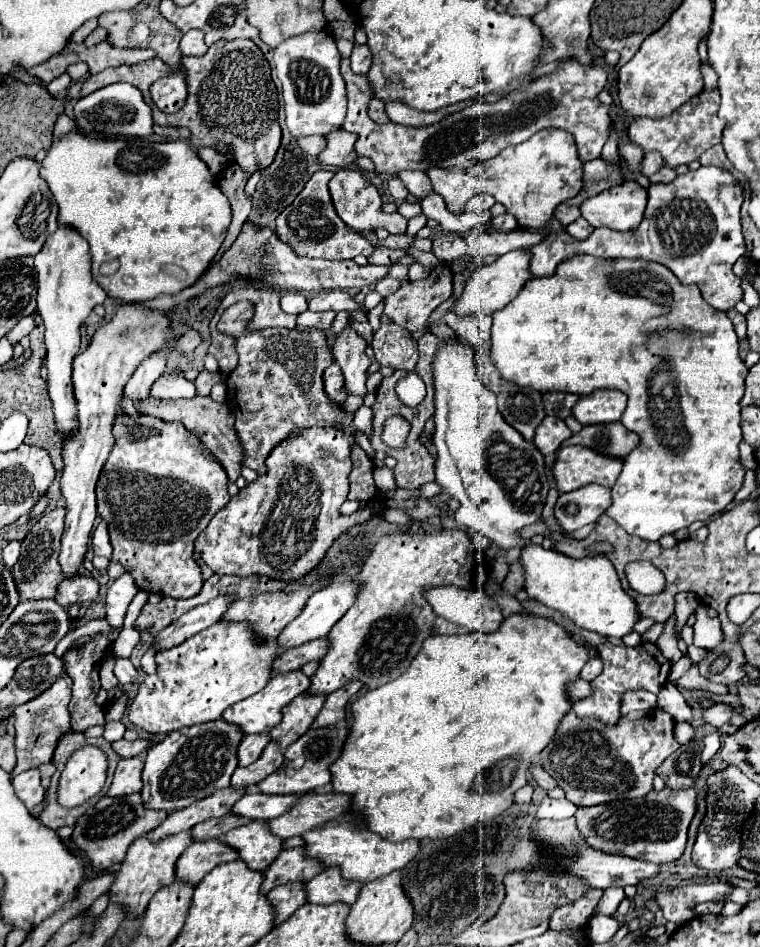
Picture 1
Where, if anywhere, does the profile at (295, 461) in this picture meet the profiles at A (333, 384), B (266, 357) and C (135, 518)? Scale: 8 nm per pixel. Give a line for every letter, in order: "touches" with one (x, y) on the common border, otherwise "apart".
A: apart
B: touches (285, 438)
C: touches (208, 523)

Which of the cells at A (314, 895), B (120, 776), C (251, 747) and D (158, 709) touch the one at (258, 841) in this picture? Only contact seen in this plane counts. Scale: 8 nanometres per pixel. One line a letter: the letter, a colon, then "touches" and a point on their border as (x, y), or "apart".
A: apart
B: apart
C: apart
D: apart

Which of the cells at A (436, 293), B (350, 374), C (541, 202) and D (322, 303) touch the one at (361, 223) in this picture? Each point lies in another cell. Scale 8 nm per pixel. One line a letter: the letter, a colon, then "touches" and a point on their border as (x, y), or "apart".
A: apart
B: apart
C: apart
D: apart

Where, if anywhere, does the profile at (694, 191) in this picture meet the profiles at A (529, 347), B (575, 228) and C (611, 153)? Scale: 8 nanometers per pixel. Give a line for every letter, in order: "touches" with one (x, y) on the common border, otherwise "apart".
A: touches (641, 259)
B: touches (578, 239)
C: apart

